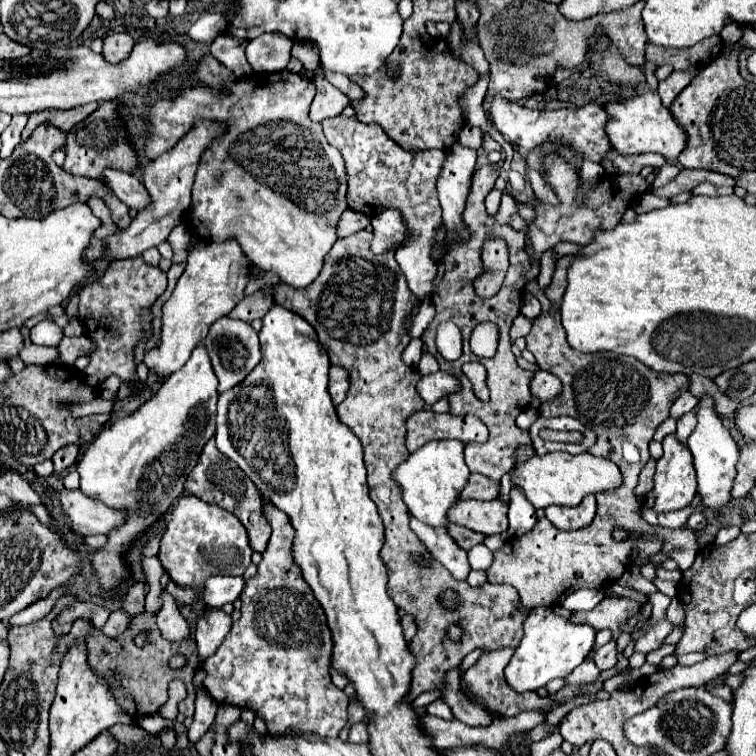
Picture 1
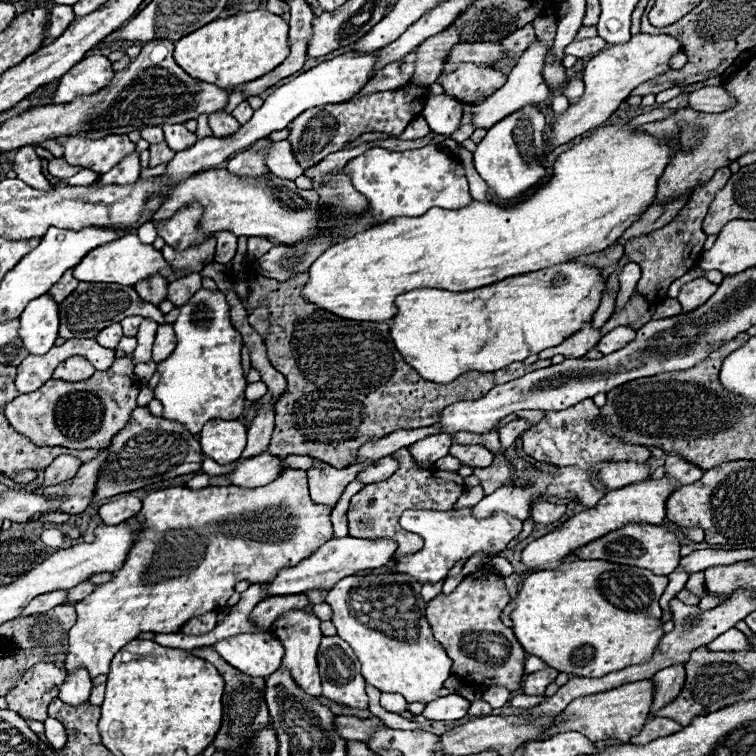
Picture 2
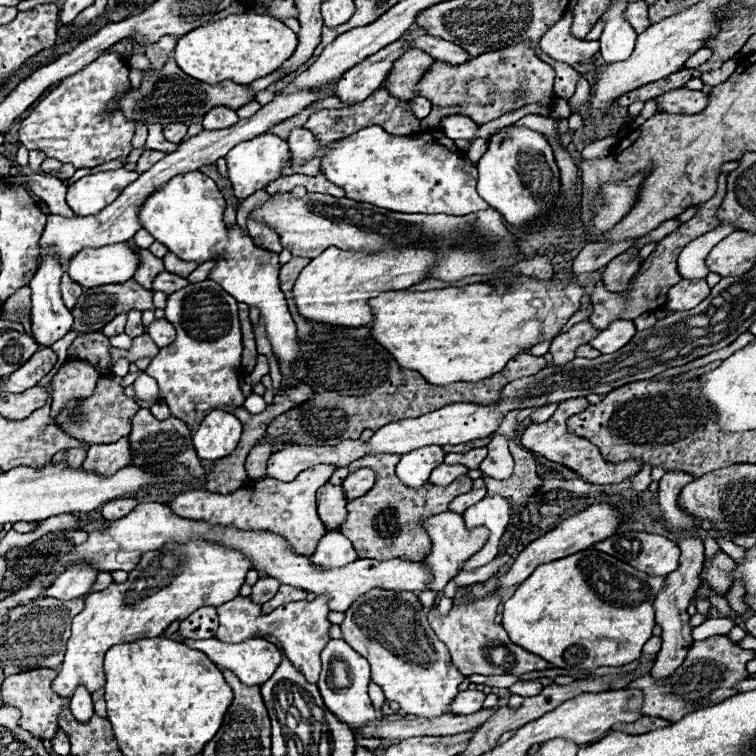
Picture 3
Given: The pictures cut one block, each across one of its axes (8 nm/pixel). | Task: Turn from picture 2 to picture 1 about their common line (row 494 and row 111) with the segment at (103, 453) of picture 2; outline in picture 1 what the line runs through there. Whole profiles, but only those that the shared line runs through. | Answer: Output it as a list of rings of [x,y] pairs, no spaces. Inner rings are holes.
[[[96,102],[92,104],[84,104],[80,108],[72,108],[72,110],[44,110],[44,112],[36,112],[28,118],[28,124],[22,132],[22,140],[28,140],[28,136],[32,134],[32,130],[40,124],[52,124],[56,128],[60,128],[62,132],[68,132],[74,124],[82,122],[88,114],[92,114],[98,108]]]

